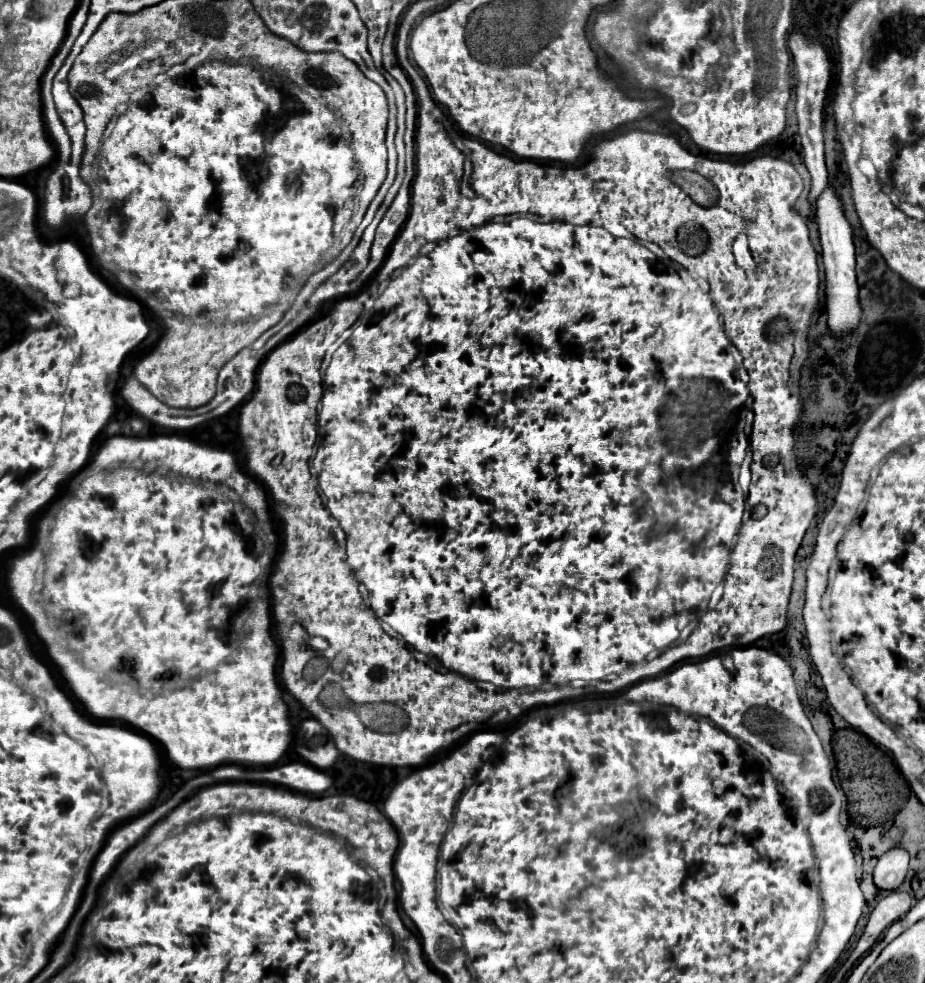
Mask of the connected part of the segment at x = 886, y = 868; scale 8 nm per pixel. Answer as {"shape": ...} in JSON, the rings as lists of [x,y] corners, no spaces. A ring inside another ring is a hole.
{"shape":[[[892,848],[878,860],[874,868],[874,884],[878,886],[878,890],[892,892],[904,882],[906,870],[908,870],[908,852],[902,848]]]}

